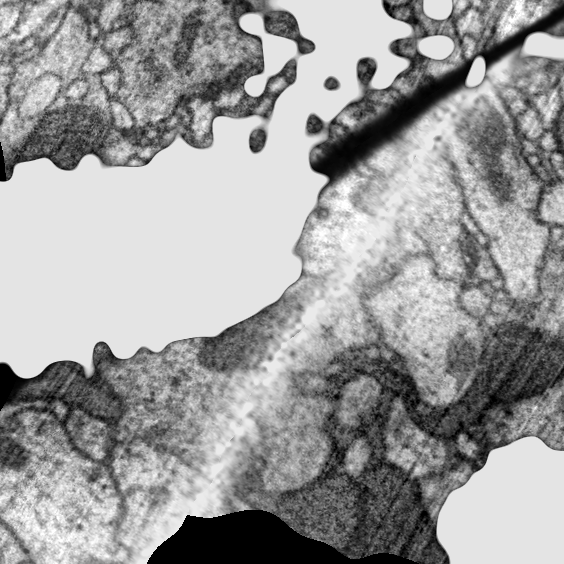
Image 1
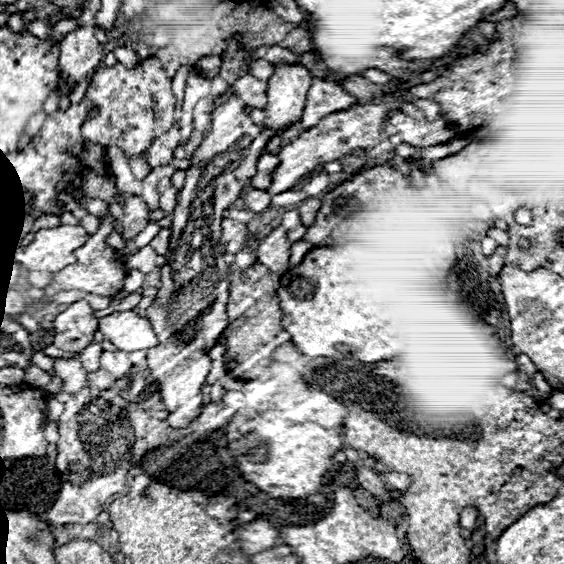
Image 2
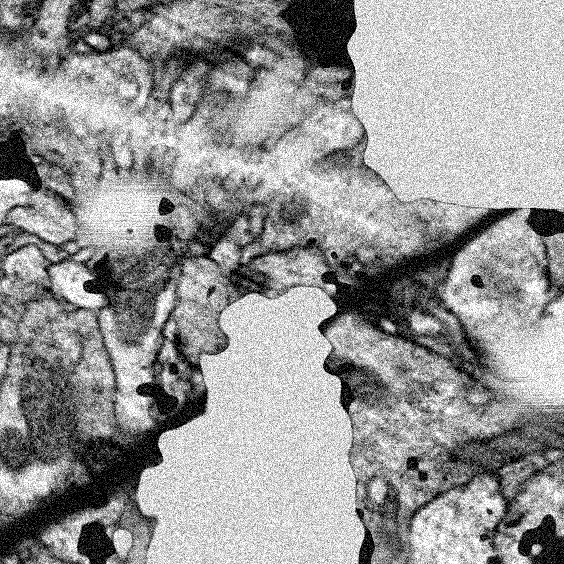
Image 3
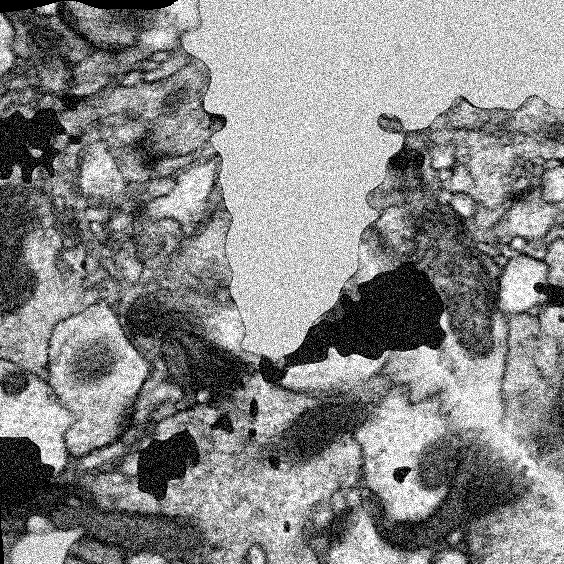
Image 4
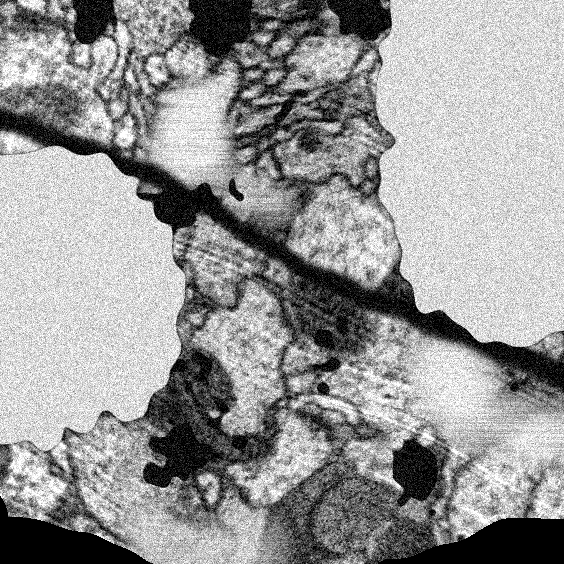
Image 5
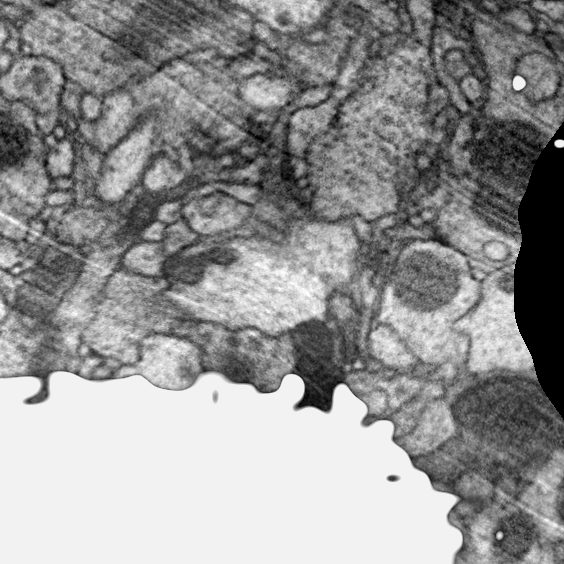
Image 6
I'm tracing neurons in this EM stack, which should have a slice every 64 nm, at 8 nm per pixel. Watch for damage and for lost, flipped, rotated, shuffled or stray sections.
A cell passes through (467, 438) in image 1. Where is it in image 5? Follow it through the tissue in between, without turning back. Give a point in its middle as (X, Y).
(209, 484)

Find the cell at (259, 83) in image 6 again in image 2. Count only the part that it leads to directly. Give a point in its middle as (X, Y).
(337, 134)

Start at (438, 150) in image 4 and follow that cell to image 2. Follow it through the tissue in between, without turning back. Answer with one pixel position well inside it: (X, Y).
(168, 198)

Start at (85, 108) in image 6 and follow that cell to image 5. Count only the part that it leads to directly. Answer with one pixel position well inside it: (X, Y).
(156, 72)

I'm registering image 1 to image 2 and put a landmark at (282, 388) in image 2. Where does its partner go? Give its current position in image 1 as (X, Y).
(422, 282)

